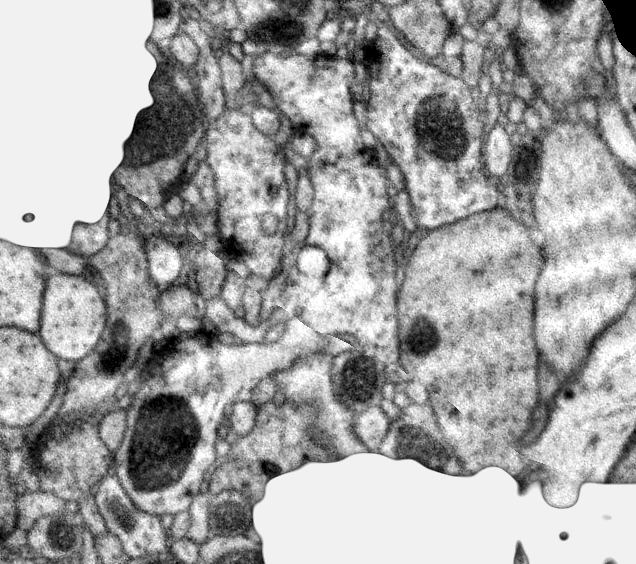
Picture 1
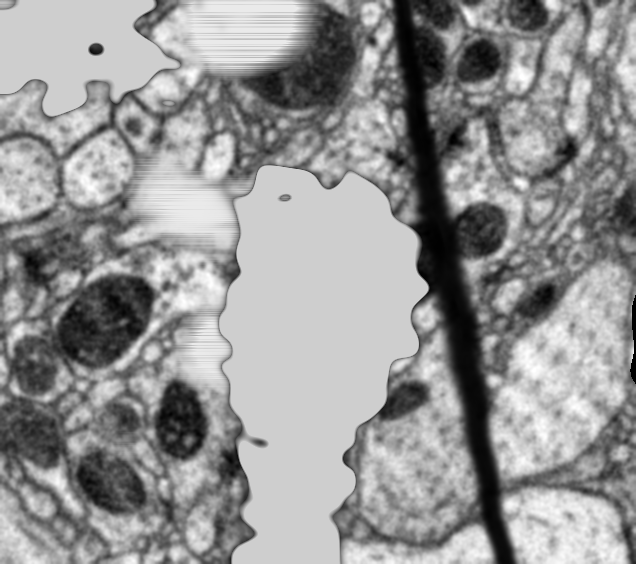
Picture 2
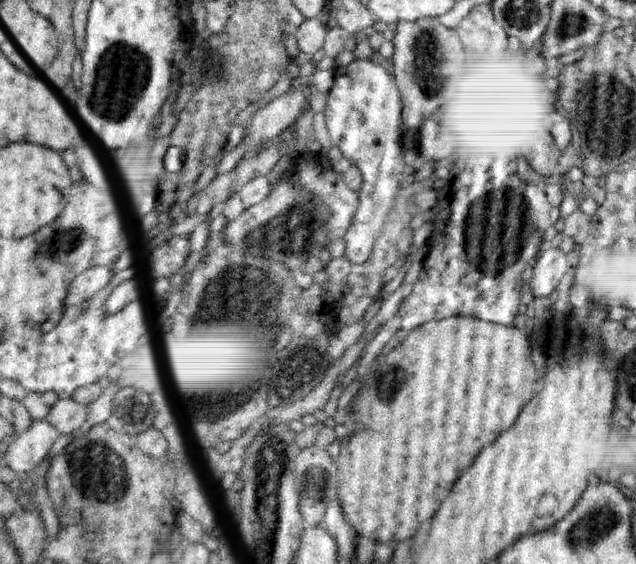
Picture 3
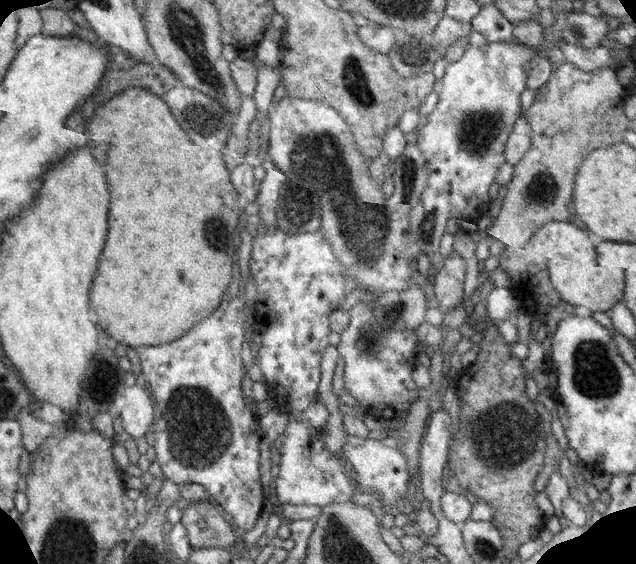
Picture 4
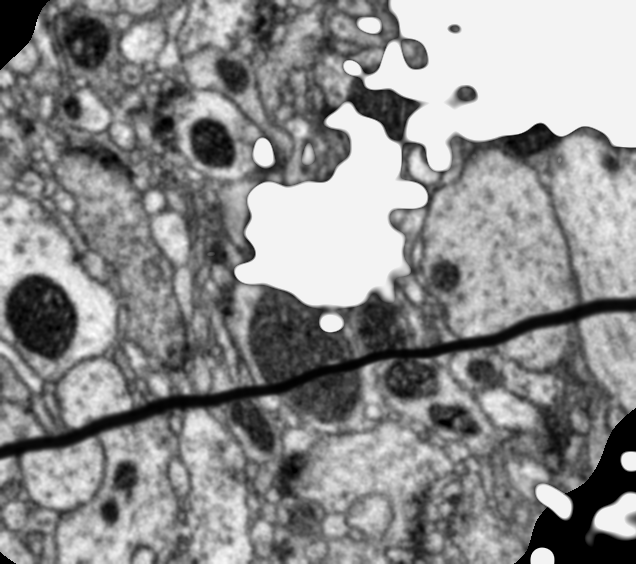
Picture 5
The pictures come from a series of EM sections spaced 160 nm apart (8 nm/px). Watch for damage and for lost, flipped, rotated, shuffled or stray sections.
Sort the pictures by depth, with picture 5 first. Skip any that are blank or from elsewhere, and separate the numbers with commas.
5, 3, 4, 1, 2

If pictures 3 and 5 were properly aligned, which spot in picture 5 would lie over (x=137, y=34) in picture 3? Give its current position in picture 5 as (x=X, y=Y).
(x=17, y=273)

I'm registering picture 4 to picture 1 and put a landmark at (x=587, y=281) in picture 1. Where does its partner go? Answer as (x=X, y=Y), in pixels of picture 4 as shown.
(x=52, y=273)

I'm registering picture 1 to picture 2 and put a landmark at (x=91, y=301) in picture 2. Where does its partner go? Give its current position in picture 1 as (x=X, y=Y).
(x=141, y=432)

